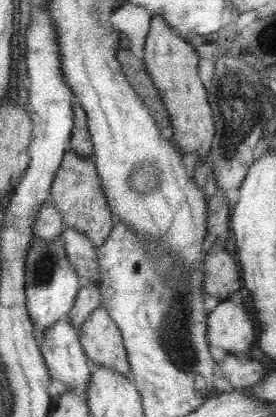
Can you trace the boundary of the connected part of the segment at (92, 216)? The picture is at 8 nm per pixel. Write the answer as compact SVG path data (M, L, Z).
M71 104L71 111L73 111L73 126L69 136L69 148L63 152L59 168L55 170L48 203L51 203L57 215L61 216L63 227L85 234L85 237L91 240L93 248L97 249L106 240L114 222L111 221L111 211L105 205L105 197L99 188L99 177L91 160L93 147L87 131L85 114L79 105Z

